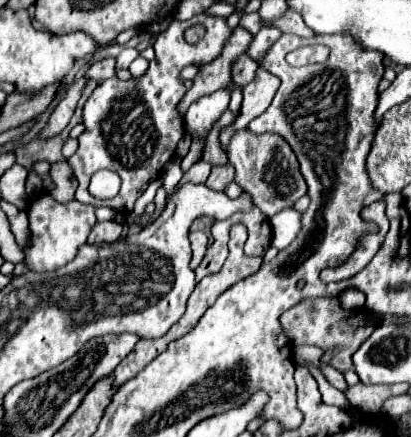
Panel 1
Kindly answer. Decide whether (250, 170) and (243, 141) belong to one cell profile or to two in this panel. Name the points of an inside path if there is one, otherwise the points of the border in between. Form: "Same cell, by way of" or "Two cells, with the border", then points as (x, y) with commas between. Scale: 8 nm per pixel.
Same cell, by way of (245, 160)

